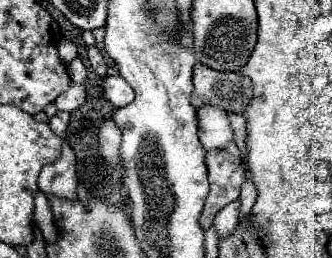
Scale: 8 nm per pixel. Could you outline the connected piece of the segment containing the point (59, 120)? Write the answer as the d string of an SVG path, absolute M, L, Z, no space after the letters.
M57 111L55 117L49 119L49 127L51 127L59 137L63 137L63 139L65 139L65 129L67 129L67 125L69 125L69 113L65 113L65 111Z

